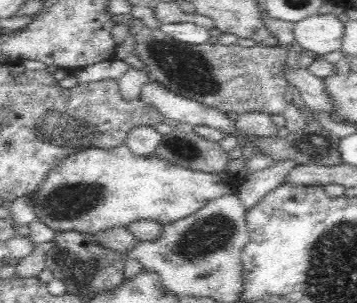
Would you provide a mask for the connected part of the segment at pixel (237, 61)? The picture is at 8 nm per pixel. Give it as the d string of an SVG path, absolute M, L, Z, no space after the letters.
M139 20L130 21L127 25L135 36L135 54L147 66L144 71L151 81L223 113L235 112L241 115L261 112L267 115L282 115L290 134L299 133L301 128L309 125L307 116L300 108L283 98L288 84L285 73L291 62L285 47L255 45L247 48L238 44L211 45L208 42L188 45L174 41L160 29L144 29Z

